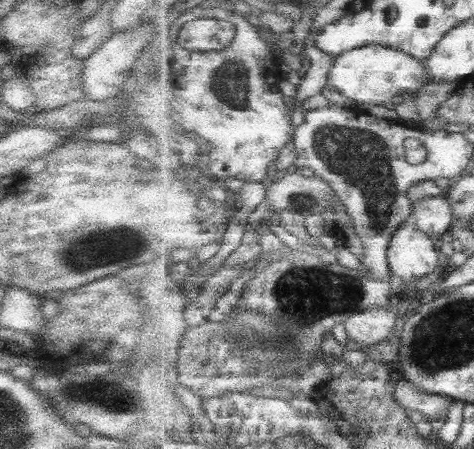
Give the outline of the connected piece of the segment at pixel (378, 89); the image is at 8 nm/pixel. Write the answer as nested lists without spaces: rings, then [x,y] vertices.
[[[370,44],[335,57],[328,83],[358,106],[363,103],[382,105],[391,100],[396,101],[403,93],[416,95],[431,83],[431,77],[426,71],[424,60],[412,57],[412,54],[404,53],[404,50]]]

